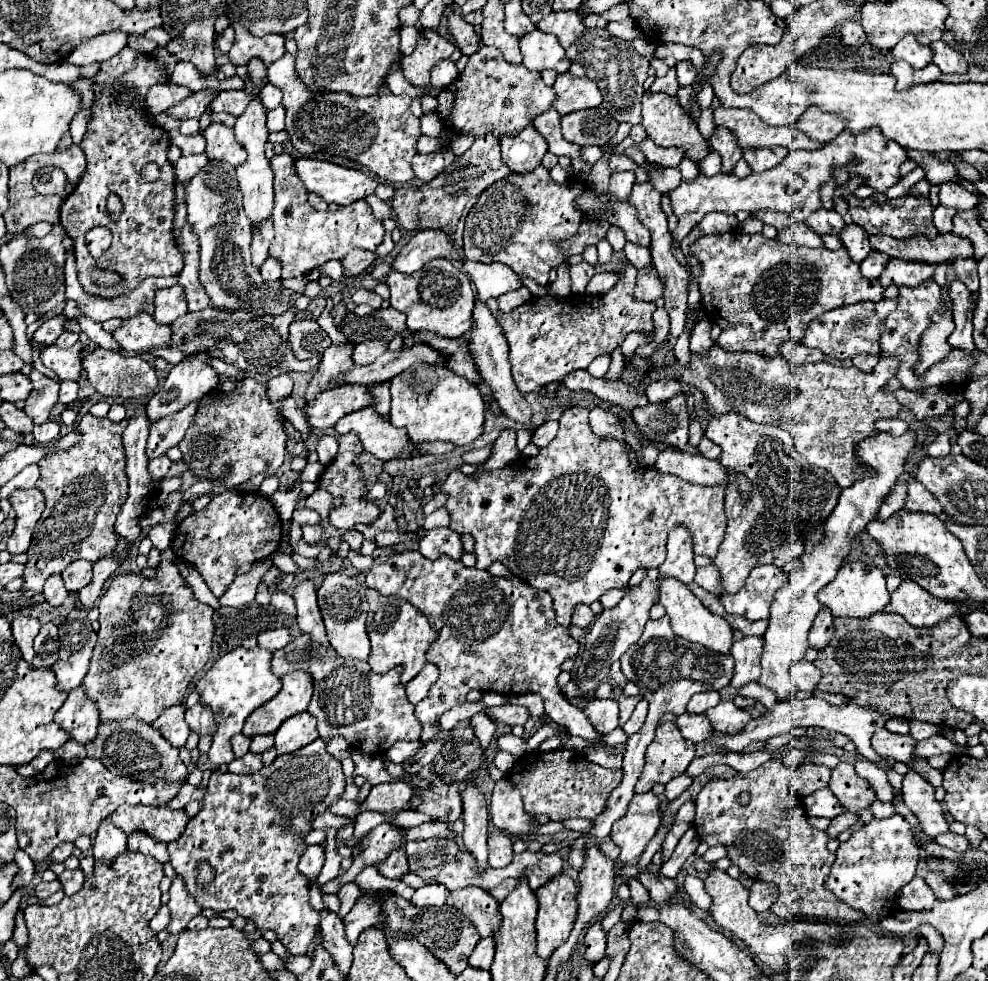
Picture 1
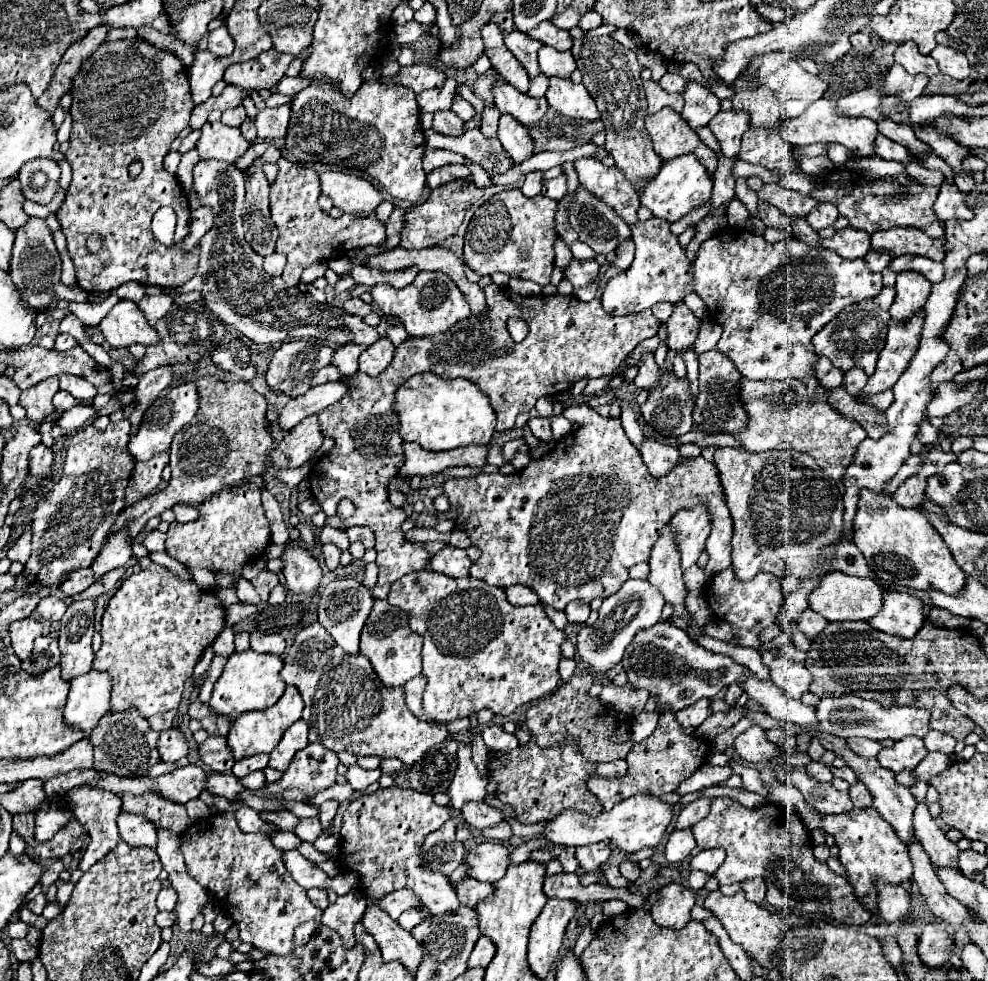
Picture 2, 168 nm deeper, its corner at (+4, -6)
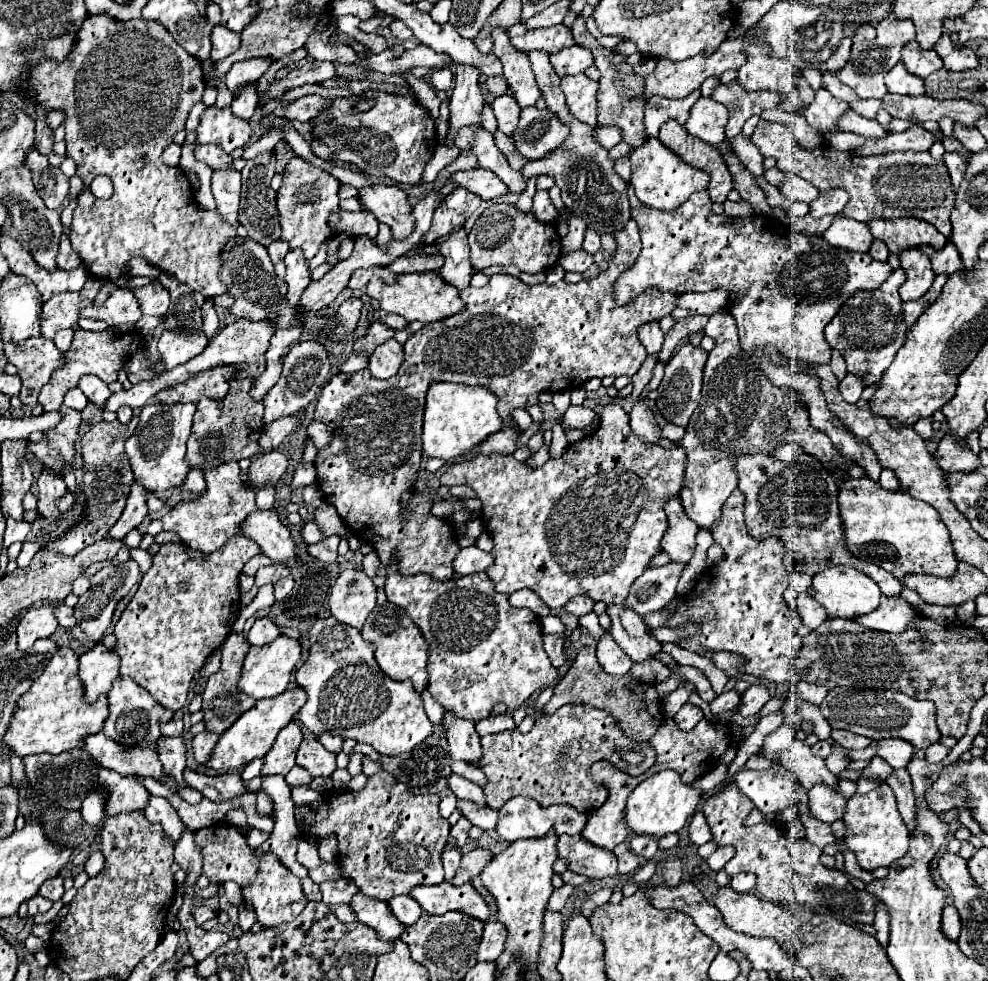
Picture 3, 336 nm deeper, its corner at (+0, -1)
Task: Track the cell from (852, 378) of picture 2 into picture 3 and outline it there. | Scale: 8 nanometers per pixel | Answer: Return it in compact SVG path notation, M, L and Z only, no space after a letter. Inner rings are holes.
M848 373L842 381L840 381L840 393L844 397L844 401L848 403L856 403L862 395L862 389L864 389L864 381L852 373Z

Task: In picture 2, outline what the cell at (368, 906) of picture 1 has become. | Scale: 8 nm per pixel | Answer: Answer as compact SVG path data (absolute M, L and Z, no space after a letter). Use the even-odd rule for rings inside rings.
M396 890L392 894L388 894L386 898L382 898L380 902L372 902L368 900L368 904L376 904L380 906L384 912L390 914L392 920L398 920L398 916L404 912L404 910L410 910L410 908L420 908L424 912L424 918L432 918L434 914L426 910L426 906L416 898L416 894L412 894L412 890Z

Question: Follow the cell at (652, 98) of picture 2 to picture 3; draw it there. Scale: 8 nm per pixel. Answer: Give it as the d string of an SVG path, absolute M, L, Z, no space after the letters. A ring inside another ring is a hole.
M692 91L688 97L684 99L668 99L668 97L650 97L646 101L646 109L644 109L644 125L650 137L658 137L658 129L664 121L668 119L676 119L678 123L684 125L684 121L688 119L690 107L698 101L700 91Z

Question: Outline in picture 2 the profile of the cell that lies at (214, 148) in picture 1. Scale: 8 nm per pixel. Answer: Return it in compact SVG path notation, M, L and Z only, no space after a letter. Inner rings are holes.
M206 122L200 132L202 134L196 144L196 150L200 158L204 160L216 158L216 160L232 164L250 146L246 138L242 136L240 128L232 128L222 122Z

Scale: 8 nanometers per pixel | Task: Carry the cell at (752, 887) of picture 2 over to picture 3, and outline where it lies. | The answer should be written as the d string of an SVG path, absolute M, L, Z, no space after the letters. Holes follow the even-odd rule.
M740 873L730 881L730 887L738 893L750 893L756 889L756 875L754 873Z

